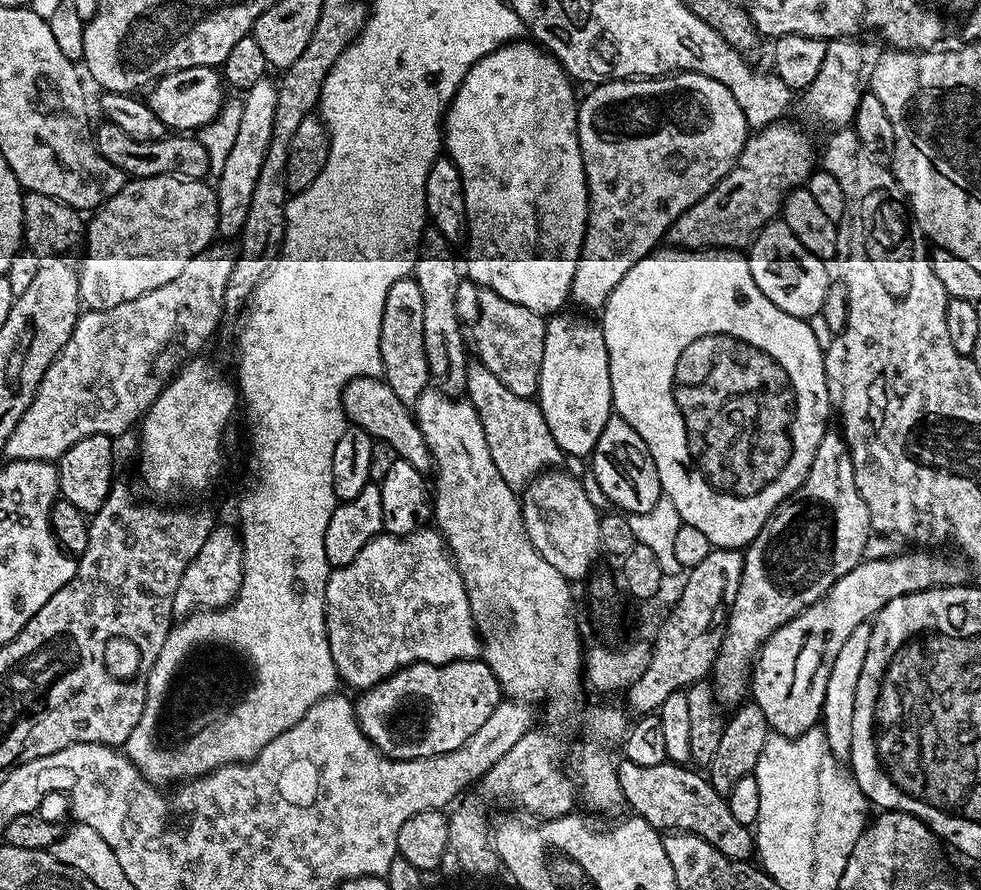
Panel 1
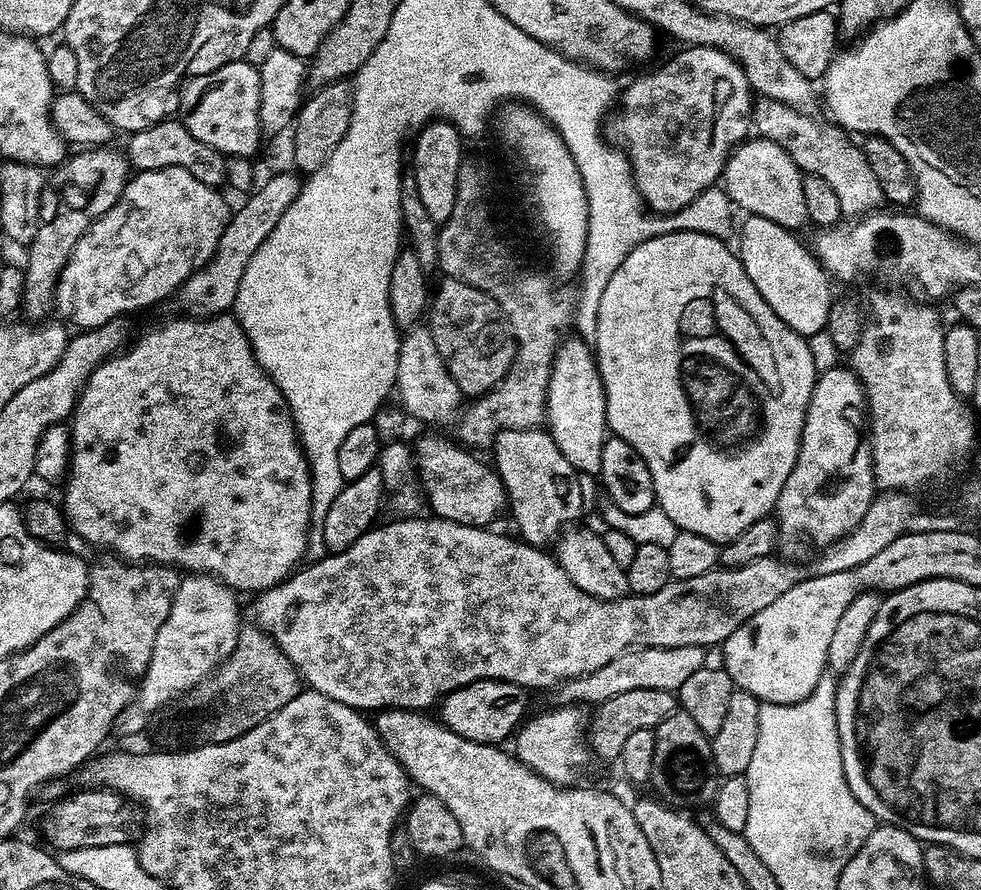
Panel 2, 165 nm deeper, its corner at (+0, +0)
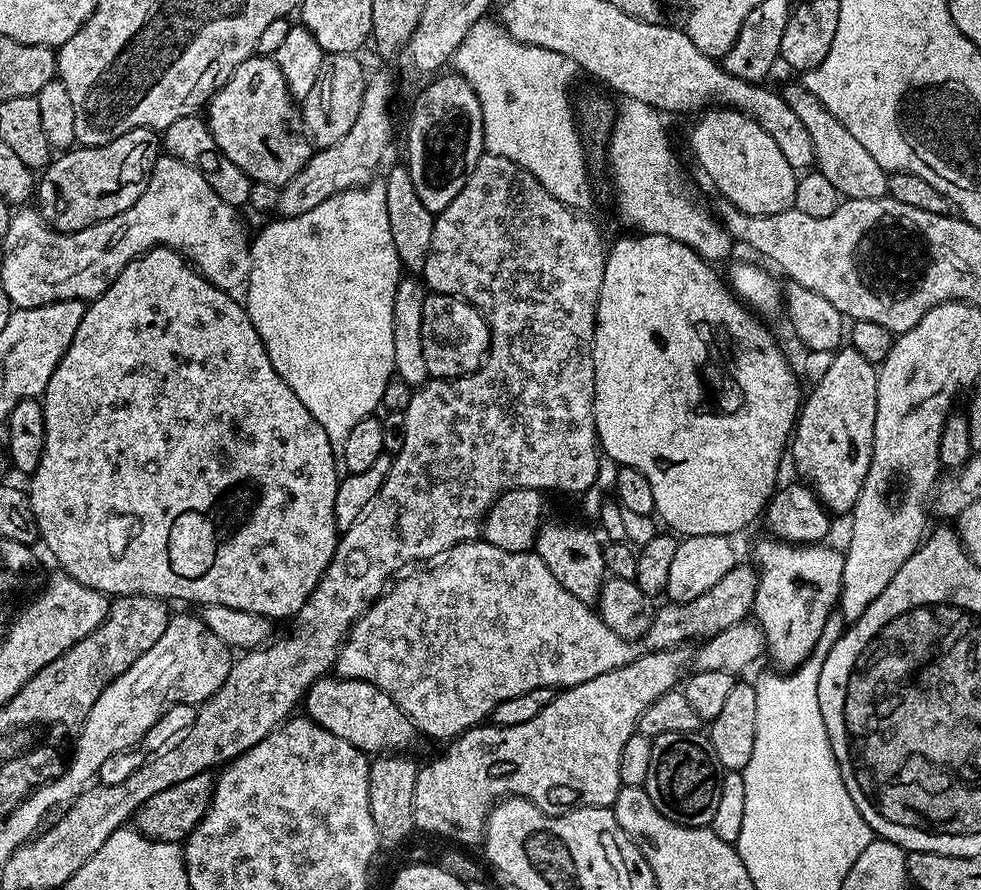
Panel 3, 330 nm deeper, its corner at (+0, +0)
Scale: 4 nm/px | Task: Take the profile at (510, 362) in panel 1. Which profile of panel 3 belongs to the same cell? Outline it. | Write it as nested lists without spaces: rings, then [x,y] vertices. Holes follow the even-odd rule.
[[[439,290],[425,295],[422,306],[422,358],[426,358],[429,377],[450,380],[475,372],[483,365],[489,347],[488,323],[473,304]]]

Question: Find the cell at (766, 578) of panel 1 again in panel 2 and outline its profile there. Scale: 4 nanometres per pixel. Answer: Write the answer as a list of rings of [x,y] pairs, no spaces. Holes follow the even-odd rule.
[[[851,367],[828,368],[825,372],[823,369],[810,394],[794,470],[790,470],[790,478],[786,478],[786,486],[782,486],[782,494],[778,494],[774,509],[774,519],[780,531],[779,555],[785,560],[804,562],[804,559],[807,561],[813,554],[838,543],[856,529],[862,518],[866,518],[866,510],[870,510],[877,488],[872,475],[870,421],[862,382]]]

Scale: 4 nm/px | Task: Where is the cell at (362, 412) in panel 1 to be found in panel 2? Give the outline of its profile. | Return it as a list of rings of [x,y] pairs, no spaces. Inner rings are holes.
[[[420,436],[414,443],[414,472],[420,476],[424,496],[432,507],[431,515],[441,520],[458,522],[462,526],[487,528],[495,525],[500,515],[505,515],[508,495],[502,486],[502,478],[495,467],[475,460],[465,447],[453,444],[440,436]]]

